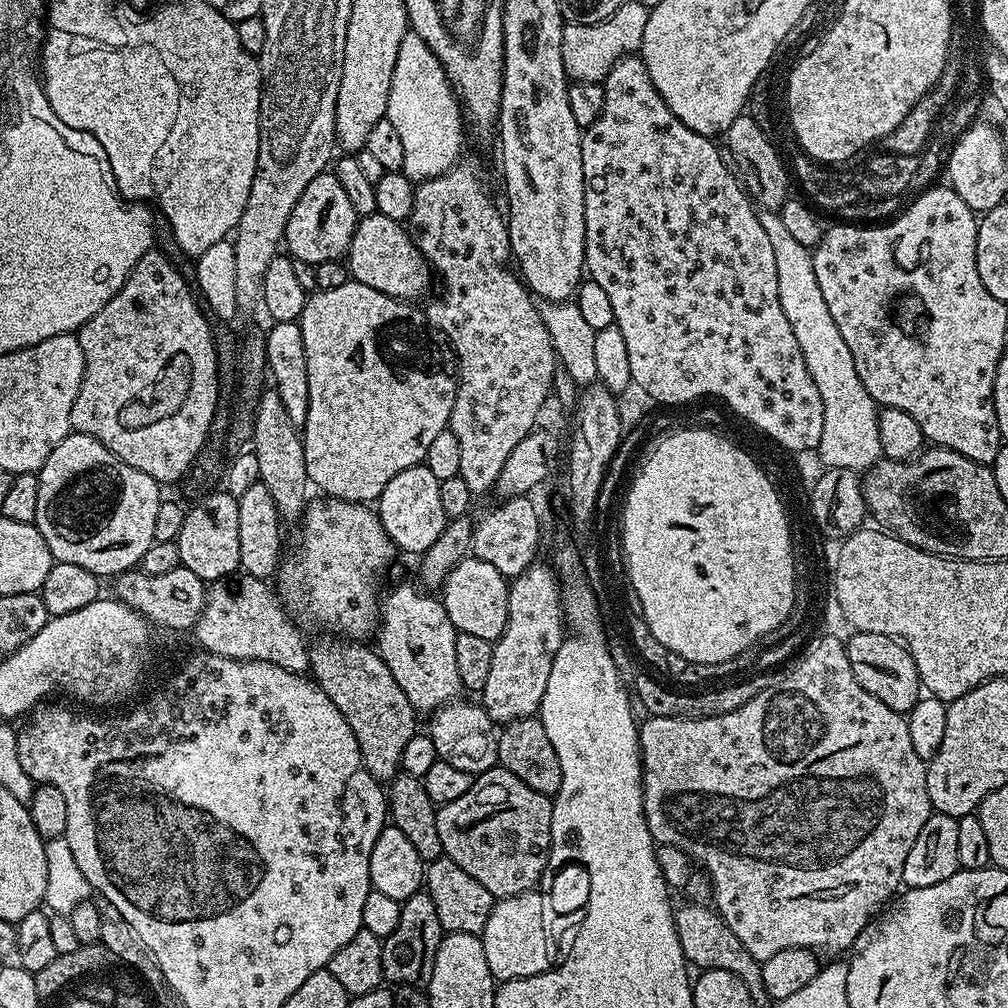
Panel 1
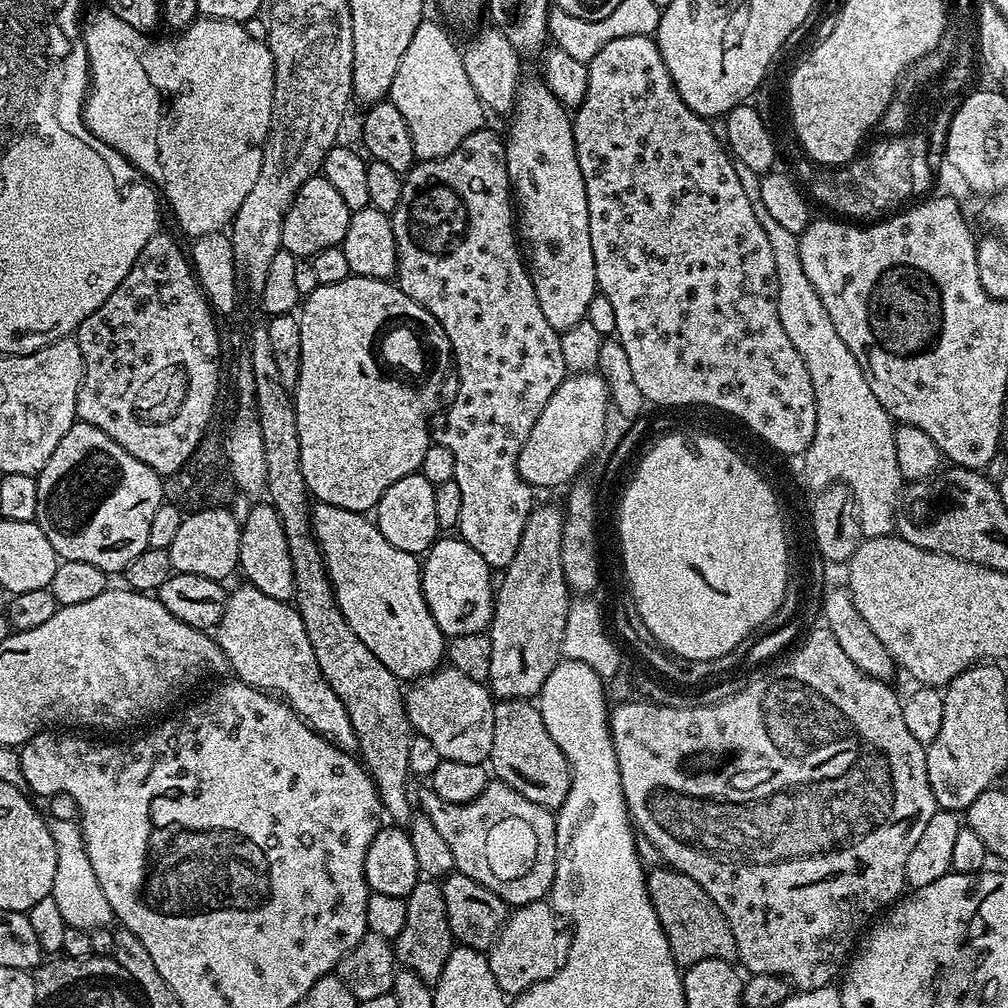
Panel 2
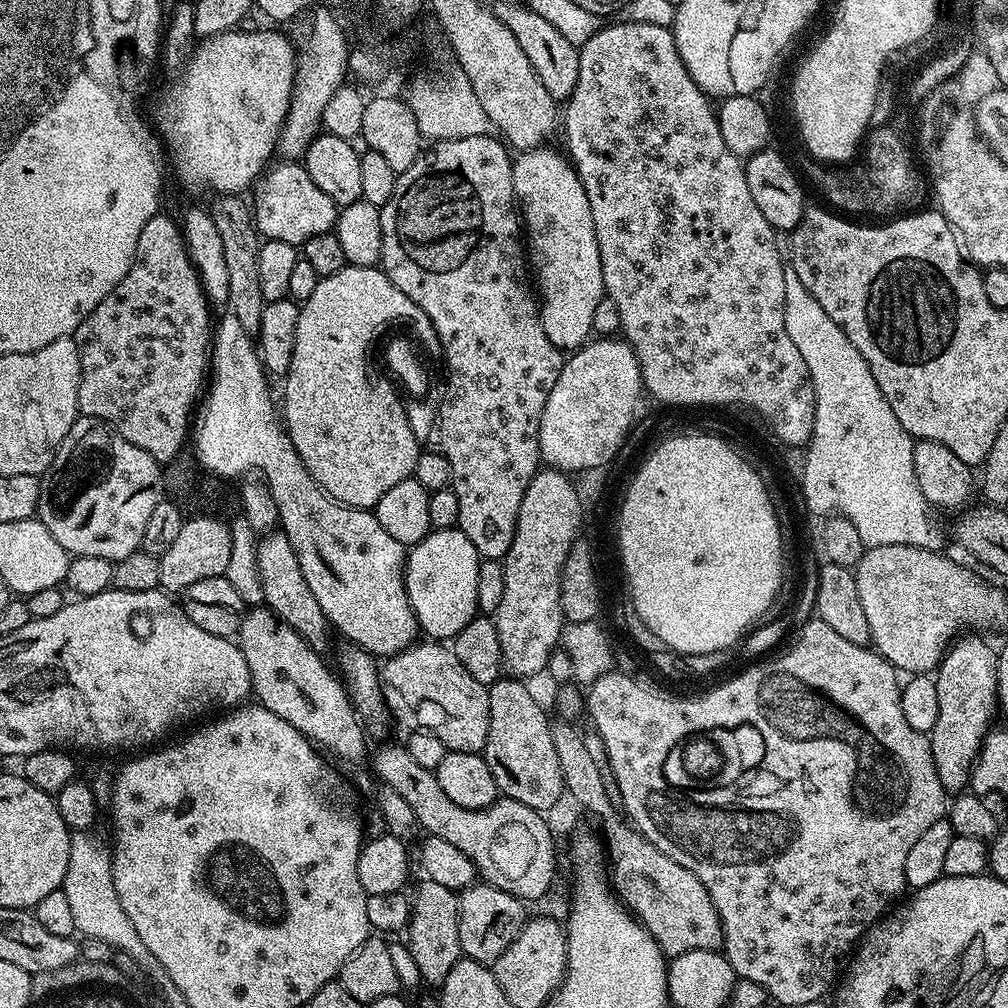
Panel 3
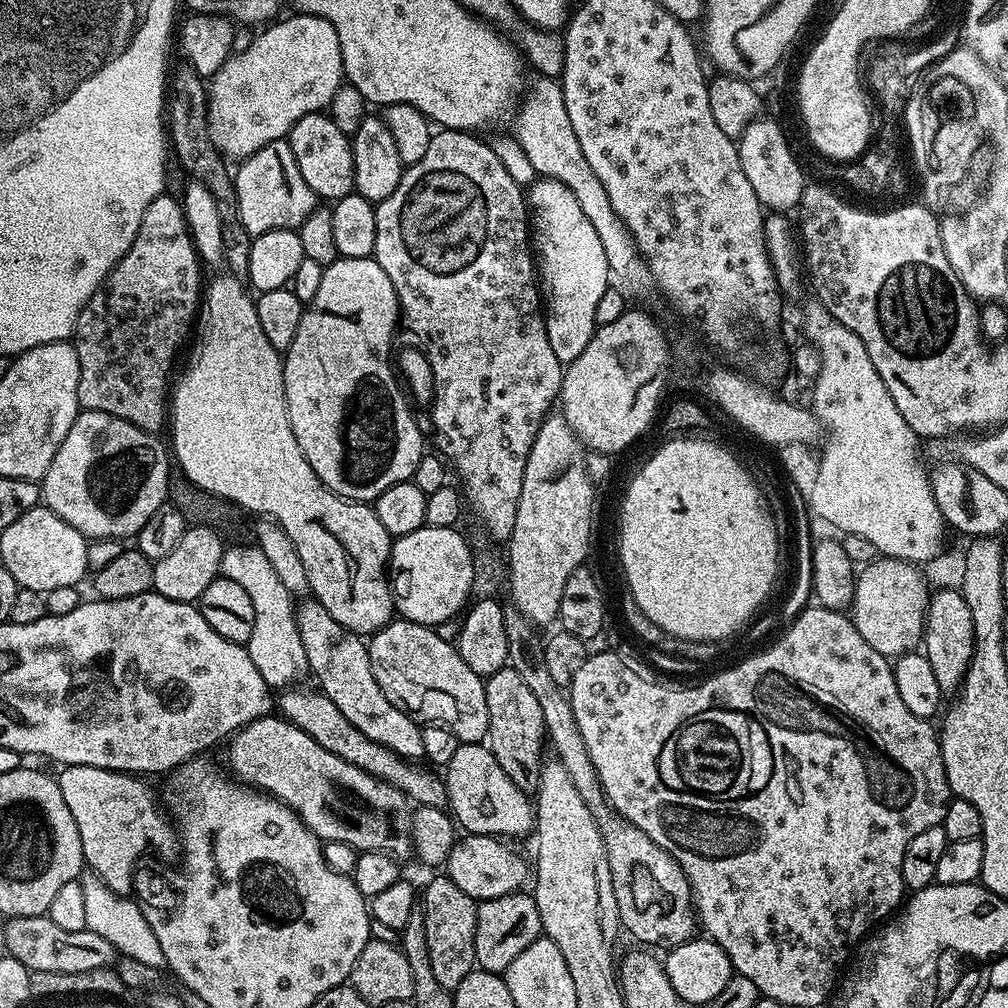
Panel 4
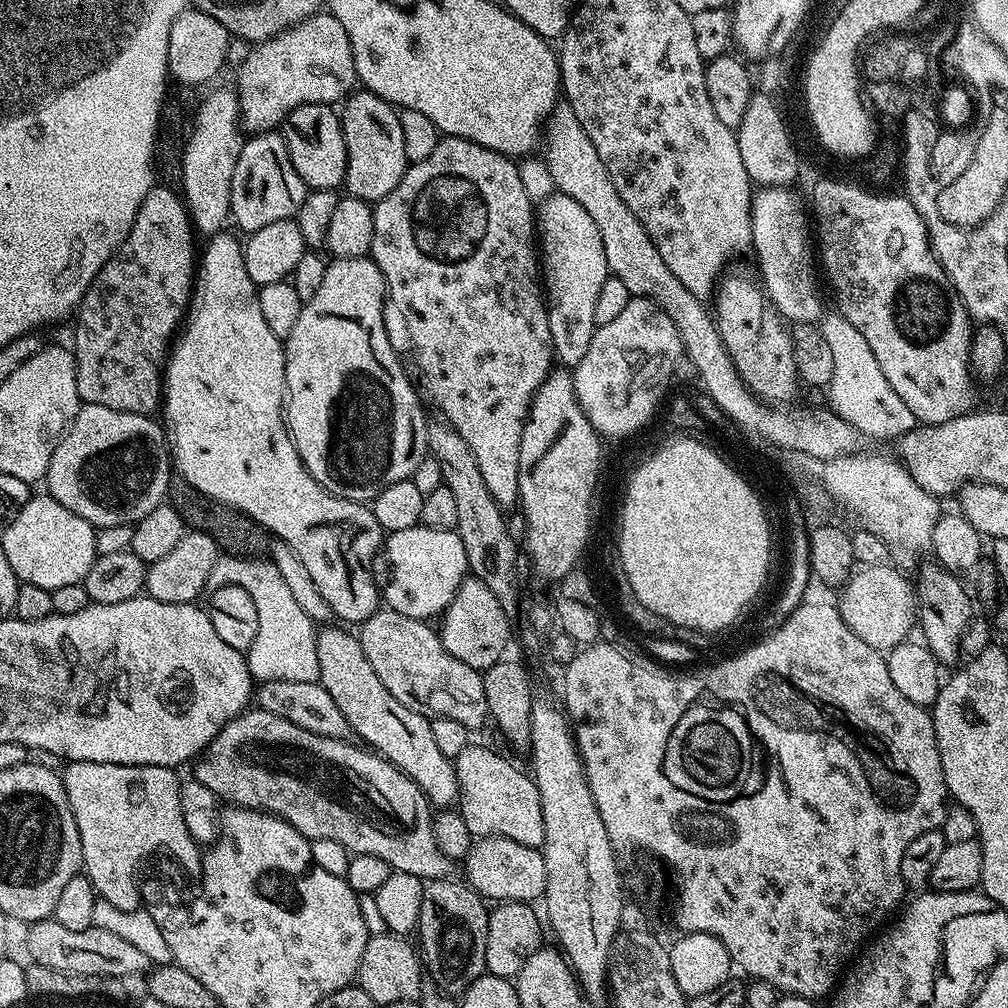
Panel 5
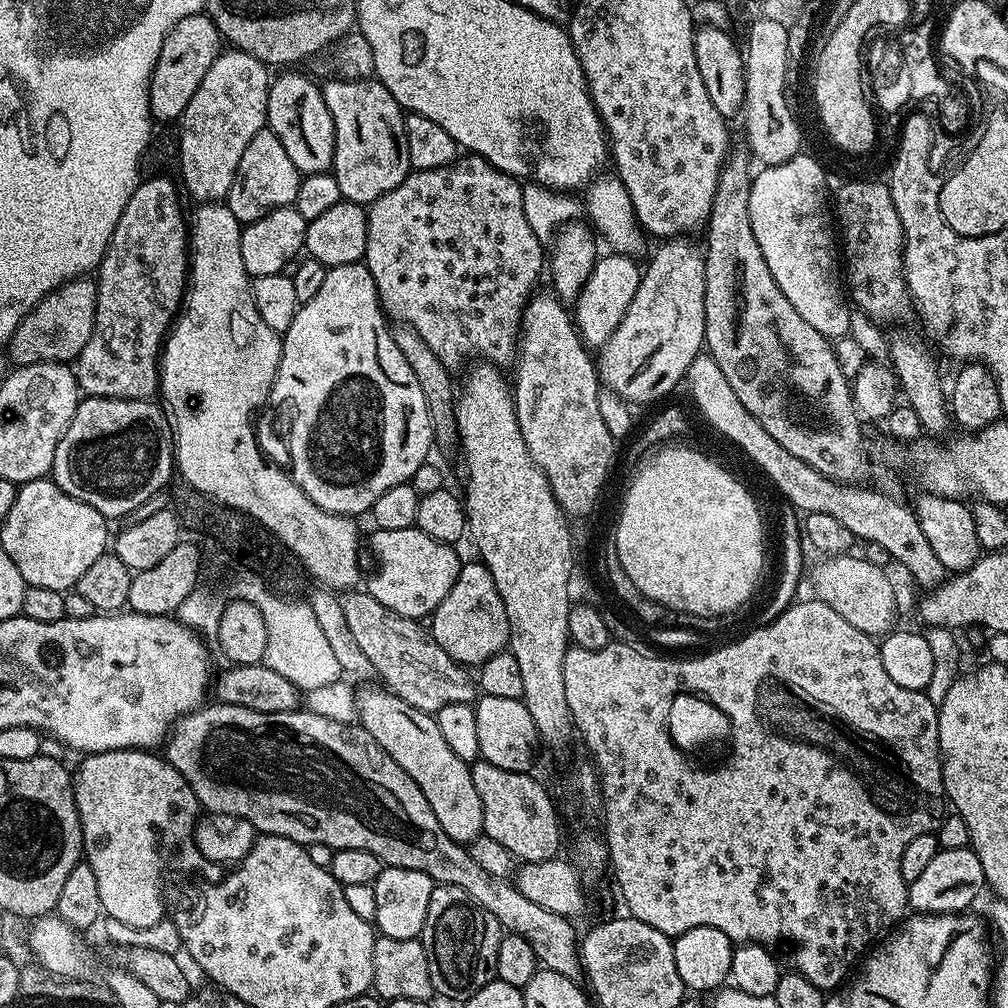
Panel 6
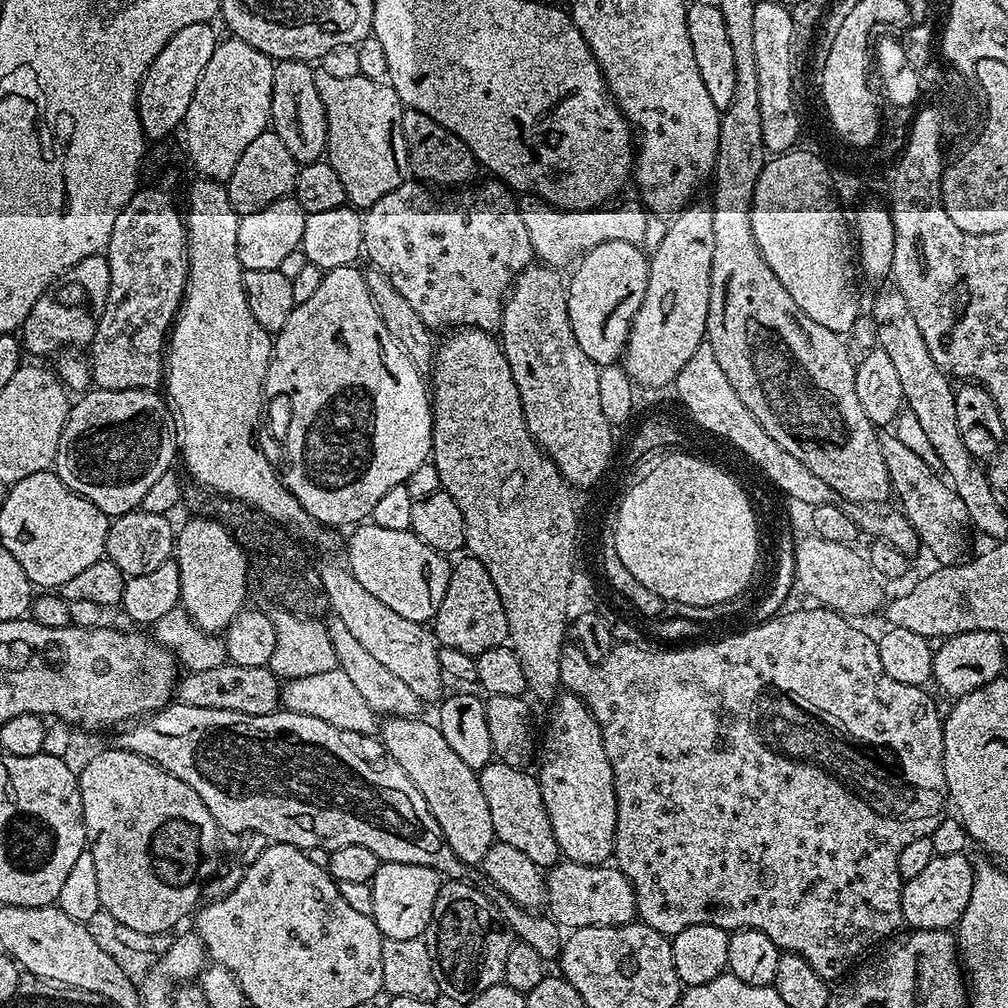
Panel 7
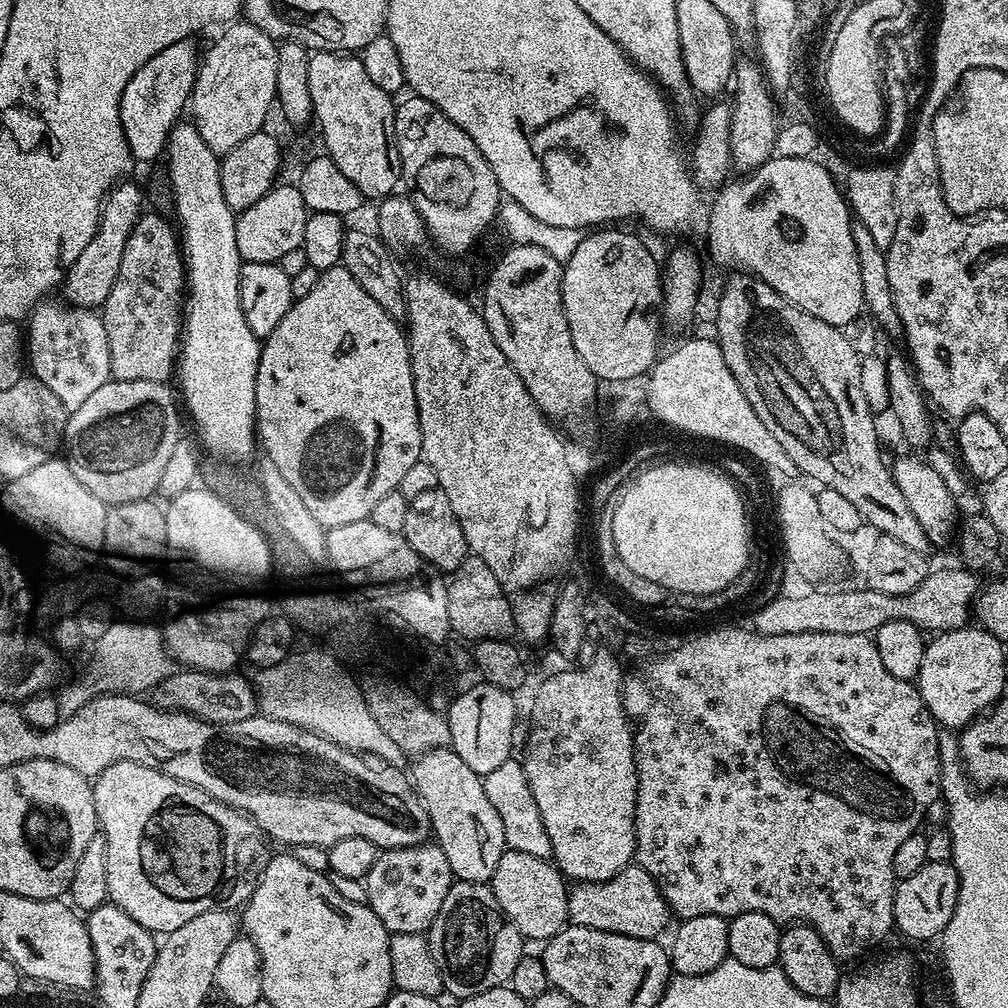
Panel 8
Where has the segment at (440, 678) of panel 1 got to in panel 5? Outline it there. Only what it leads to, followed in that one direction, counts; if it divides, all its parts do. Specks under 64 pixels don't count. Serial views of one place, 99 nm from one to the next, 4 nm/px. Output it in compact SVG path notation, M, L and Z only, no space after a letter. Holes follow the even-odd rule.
M228 230L215 233L209 240L212 241L205 246L204 256L202 252L198 260L198 271L194 276L195 288L190 301L190 315L171 349L170 359L166 364L166 379L162 384L162 413L164 412L165 418L168 419L166 436L170 441L170 456L174 461L175 471L183 476L186 482L190 482L190 486L194 486L202 494L206 494L223 504L228 504L240 512L245 512L250 519L257 520L273 537L284 540L292 548L294 554L302 560L307 573L310 574L311 578L314 578L318 592L322 594L323 598L326 598L333 617L337 621L345 620L345 622L340 621L345 625L359 626L365 620L369 620L382 604L381 589L378 584L376 588L375 582L372 581L372 559L375 558L379 548L381 551L386 540L386 533L380 527L378 518L374 518L371 507L367 503L359 500L344 500L340 496L335 496L334 493L325 490L306 470L306 466L302 462L286 427L285 417L282 415L282 409L286 404L284 346L281 337L276 336L274 330L270 330L270 326L266 326L266 318L262 318L258 285L250 278L250 274L246 274L246 262L244 261L244 249L241 241L236 241L228 233Z

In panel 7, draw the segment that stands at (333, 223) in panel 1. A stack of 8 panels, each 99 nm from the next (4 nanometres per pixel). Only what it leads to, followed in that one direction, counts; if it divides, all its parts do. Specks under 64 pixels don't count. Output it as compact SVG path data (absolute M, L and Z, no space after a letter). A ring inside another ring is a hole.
M271 130L258 134L250 146L238 158L238 166L234 166L234 174L226 181L228 197L232 203L232 210L237 216L254 214L254 210L266 210L270 202L285 199L296 187L296 173L298 165L296 159L286 150L282 138Z

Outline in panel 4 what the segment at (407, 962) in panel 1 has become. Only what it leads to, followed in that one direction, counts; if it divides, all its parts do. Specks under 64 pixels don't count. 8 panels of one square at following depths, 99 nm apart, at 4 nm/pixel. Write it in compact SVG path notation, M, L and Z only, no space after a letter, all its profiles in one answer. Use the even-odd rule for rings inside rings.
M436 874L433 881L425 886L422 891L422 901L425 908L426 943L430 952L430 967L434 970L434 978L439 985L449 990L455 990L458 982L466 978L477 967L476 955L474 954L474 926L476 925L477 901L470 899L454 882L450 882L447 875Z

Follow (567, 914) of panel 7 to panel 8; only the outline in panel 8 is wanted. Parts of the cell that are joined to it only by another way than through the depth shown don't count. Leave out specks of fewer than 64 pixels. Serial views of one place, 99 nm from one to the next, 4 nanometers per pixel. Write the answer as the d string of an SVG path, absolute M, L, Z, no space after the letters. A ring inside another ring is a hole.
M633 862L609 880L573 883L568 889L568 918L571 923L590 930L606 930L610 934L655 940L670 921L670 913L654 878L650 878L644 868Z

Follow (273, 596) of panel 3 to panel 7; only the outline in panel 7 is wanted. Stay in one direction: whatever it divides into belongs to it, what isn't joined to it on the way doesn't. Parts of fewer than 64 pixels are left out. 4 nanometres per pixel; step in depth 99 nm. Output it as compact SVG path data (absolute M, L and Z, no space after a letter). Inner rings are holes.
M390 716L379 725L378 736L394 762L406 770L410 782L418 786L422 798L430 806L430 814L440 827L443 843L458 854L466 866L483 865L486 850L496 840L494 822L490 822L490 806L486 806L486 794L482 794L477 769L466 766L454 750L442 738L435 723L427 724L424 718L410 716Z

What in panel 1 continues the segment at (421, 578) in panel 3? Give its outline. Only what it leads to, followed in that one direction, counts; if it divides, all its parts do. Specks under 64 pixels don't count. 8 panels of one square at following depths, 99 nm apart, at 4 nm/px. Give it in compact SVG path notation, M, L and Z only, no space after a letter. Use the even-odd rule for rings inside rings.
M468 554L458 561L442 587L442 603L450 622L457 632L478 634L495 642L506 627L506 606L508 605L509 581L490 562L482 562L476 556Z

